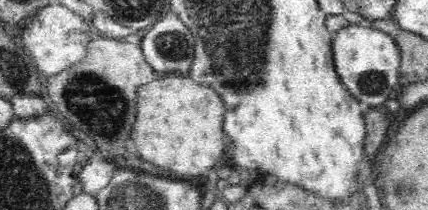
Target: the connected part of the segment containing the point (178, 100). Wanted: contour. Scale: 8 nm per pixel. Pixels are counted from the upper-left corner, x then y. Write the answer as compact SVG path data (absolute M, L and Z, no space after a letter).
M162 77L138 89L138 115L132 129L132 139L136 149L142 153L146 161L154 161L156 165L168 169L168 159L170 159L172 163L170 171L176 171L184 179L204 177L206 174L204 171L212 169L216 161L222 159L222 153L224 153L222 121L224 121L222 101L214 89L202 87L190 77Z

